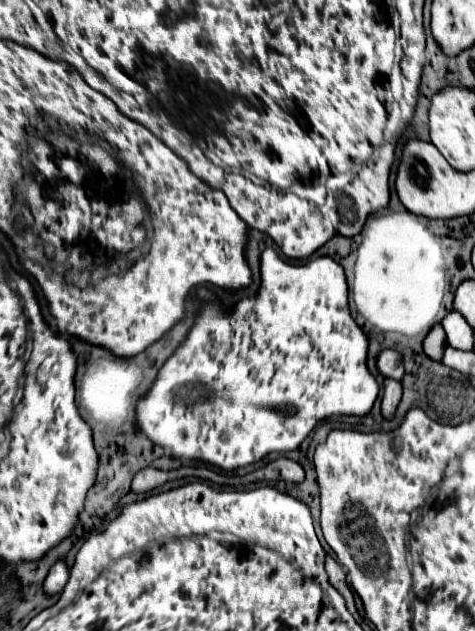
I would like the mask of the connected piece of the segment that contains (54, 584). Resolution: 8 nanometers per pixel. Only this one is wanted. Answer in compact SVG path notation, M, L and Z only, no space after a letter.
M57 560L57 562L53 564L53 568L49 570L45 582L43 582L43 592L45 592L47 596L59 594L59 592L63 590L63 586L67 584L67 580L69 580L69 570L67 570L67 566L65 566L63 560Z

